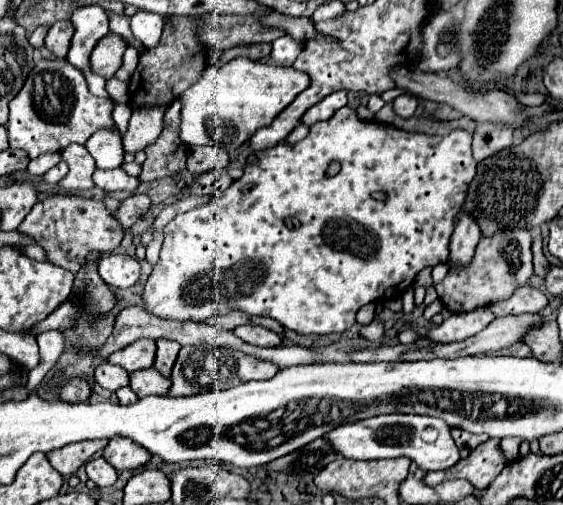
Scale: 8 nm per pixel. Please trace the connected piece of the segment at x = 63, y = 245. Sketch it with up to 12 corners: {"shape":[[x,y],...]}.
{"shape":[[50,194],[20,234],[76,274],[124,238],[100,200]]}

